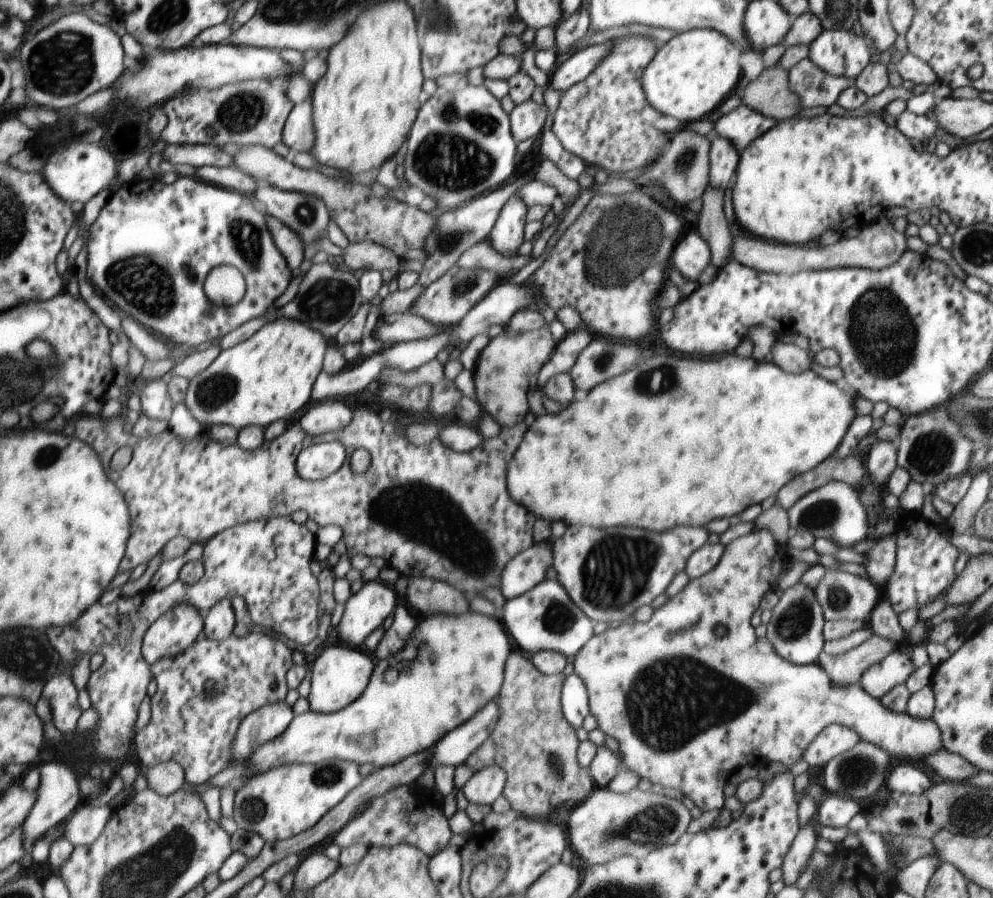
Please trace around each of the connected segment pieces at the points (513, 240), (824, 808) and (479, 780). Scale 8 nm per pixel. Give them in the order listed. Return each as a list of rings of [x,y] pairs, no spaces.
[[[515,193],[503,205],[487,238],[489,246],[497,254],[501,254],[505,258],[517,256],[516,251],[523,243],[523,225],[526,222],[527,209],[519,200],[519,196],[515,196]]]
[[[826,794],[825,800],[817,804],[817,822],[823,827],[845,826],[855,814],[865,811],[867,804],[837,796],[837,794]]]
[[[491,763],[480,771],[474,771],[469,780],[460,788],[469,803],[490,806],[501,794],[505,784],[504,769]]]

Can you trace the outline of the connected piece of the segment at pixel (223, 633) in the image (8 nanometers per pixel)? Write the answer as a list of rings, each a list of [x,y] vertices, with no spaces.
[[[221,600],[205,614],[204,634],[211,640],[225,640],[236,630],[236,609],[232,600]]]

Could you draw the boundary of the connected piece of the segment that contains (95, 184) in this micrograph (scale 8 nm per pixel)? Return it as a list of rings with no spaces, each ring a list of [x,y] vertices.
[[[74,140],[68,142],[60,150],[50,153],[41,173],[49,182],[49,186],[53,188],[53,192],[57,193],[57,196],[68,201],[69,204],[71,202],[85,204],[103,190],[112,193],[123,186],[123,182],[116,182],[118,169],[119,164],[117,161],[115,162],[114,154],[102,143],[89,144],[89,142]]]

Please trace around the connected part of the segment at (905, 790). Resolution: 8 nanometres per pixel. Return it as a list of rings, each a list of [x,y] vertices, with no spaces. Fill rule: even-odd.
[[[899,762],[897,766],[891,767],[885,778],[885,786],[892,792],[892,795],[907,794],[915,796],[931,788],[933,783],[921,772],[915,768],[913,763]]]

